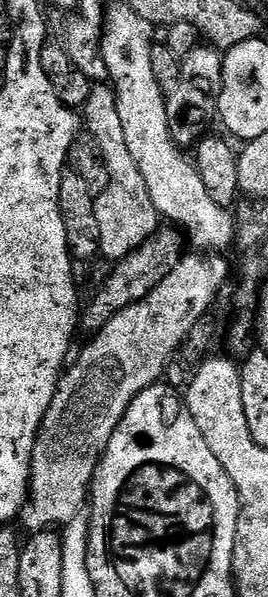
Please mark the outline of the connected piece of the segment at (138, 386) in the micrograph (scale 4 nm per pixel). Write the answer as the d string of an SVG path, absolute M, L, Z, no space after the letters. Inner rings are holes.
M195 252L184 256L177 268L173 268L173 272L169 272L169 276L165 276L165 280L161 280L161 284L157 284L157 288L153 288L145 300L119 310L113 320L94 331L92 338L95 339L80 352L75 366L73 362L66 367L35 441L32 488L21 515L21 522L28 526L29 531L63 528L84 513L89 502L89 491L95 481L95 469L99 467L105 448L109 448L109 440L113 440L113 432L117 432L117 424L121 424L129 404L137 395L145 392L145 388L156 385L166 375L167 367L172 365L174 359L171 357L174 354L176 357L182 351L185 336L193 332L193 324L208 317L207 309L214 302L215 293L223 282L219 266L211 258L214 257L200 256Z

